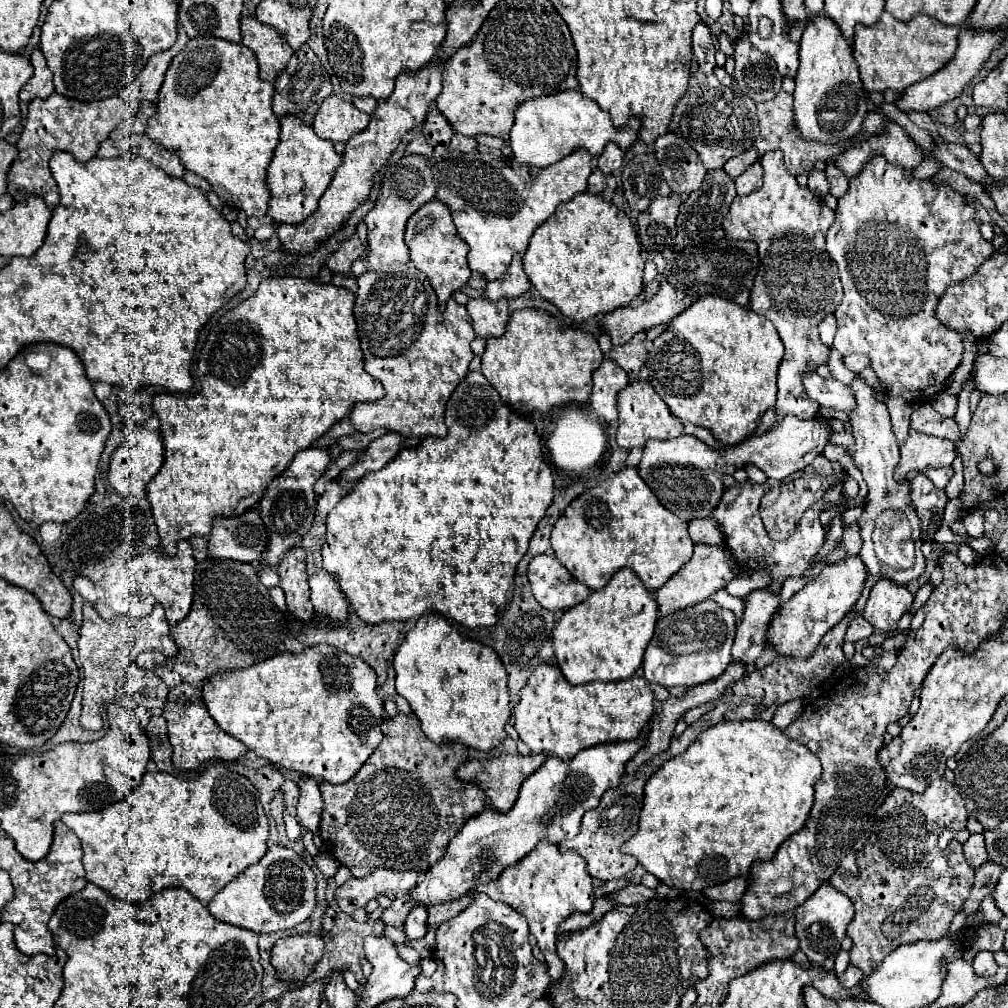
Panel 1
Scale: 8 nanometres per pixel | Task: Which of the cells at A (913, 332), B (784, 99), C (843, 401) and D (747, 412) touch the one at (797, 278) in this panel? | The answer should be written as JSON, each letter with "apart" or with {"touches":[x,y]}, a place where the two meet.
{"A":{"touches":[834,262]},"B":{"touches":[783,160]},"C":{"touches":[806,391]},"D":{"touches":[782,344]}}

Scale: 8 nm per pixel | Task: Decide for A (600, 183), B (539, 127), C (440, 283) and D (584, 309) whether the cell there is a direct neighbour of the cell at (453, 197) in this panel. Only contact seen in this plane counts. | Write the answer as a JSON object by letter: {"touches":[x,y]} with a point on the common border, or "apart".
{"A":{"touches":[587,179]},"B":{"touches":[556,161]},"C":{"touches":[456,232]},"D":{"touches":[549,217]}}

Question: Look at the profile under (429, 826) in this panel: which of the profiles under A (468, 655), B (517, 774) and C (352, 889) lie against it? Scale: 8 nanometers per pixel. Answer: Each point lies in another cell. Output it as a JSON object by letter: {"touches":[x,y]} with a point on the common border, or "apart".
{"A":{"touches":[432,739]},"B":{"touches":[471,781]},"C":{"touches":[387,867]}}

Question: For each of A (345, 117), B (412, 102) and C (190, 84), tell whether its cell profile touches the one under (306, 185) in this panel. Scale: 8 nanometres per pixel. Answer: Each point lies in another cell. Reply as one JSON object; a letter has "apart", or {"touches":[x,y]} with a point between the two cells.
{"A":{"touches":[319,135]},"B":{"touches":[319,200]},"C":{"touches":[269,164]}}

